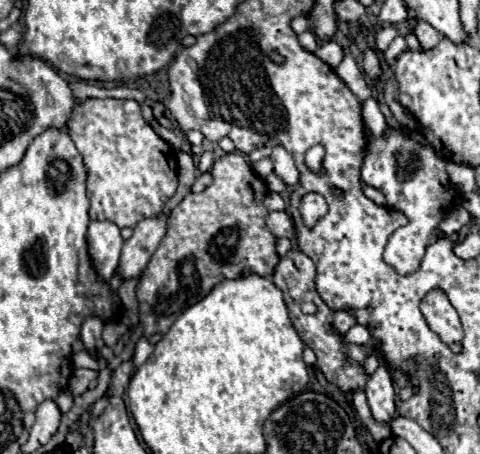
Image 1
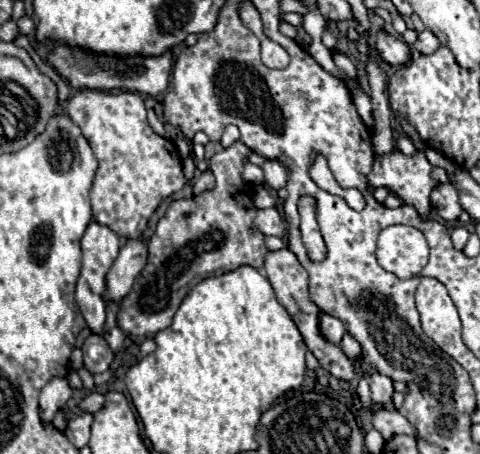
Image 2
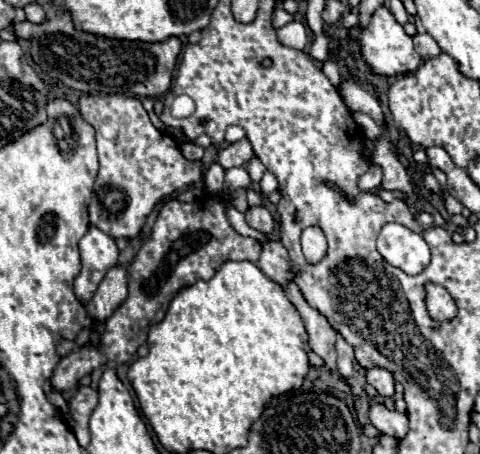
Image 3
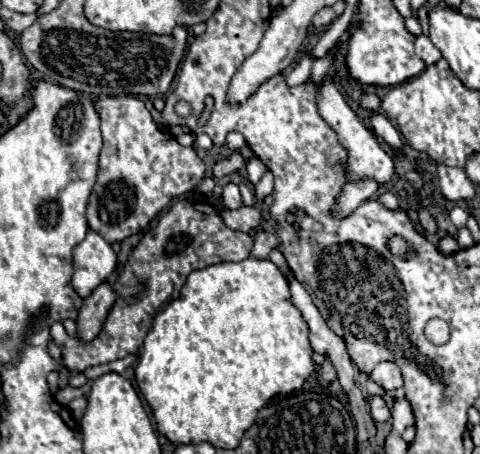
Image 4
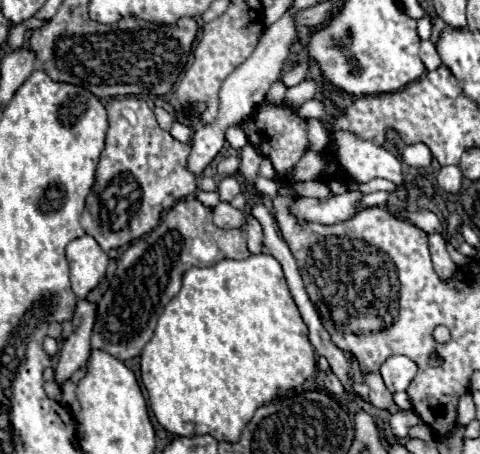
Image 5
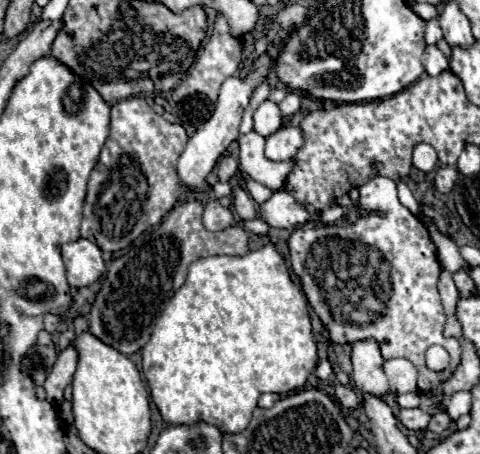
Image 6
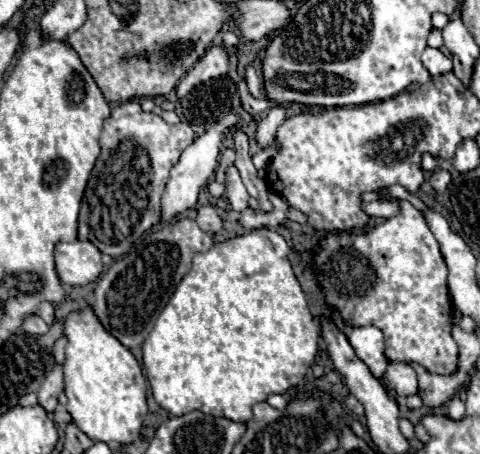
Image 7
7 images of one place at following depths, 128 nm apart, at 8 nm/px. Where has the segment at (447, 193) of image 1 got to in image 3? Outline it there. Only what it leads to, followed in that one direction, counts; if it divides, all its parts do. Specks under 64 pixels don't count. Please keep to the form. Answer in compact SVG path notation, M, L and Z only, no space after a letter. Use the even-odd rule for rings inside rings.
M374 166L360 178L360 188L372 192L372 190L376 190L380 186L380 182L382 182L382 168ZM402 226L382 228L378 252L390 264L406 274L420 274L430 264L430 248L416 232L402 232Z

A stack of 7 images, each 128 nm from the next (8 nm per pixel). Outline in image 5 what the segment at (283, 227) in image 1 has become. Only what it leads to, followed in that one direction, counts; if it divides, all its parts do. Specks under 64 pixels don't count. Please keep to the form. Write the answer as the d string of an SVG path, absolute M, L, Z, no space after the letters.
M220 202L216 208L212 208L212 216L218 228L242 228L242 224L246 222L246 212L236 210L226 202Z

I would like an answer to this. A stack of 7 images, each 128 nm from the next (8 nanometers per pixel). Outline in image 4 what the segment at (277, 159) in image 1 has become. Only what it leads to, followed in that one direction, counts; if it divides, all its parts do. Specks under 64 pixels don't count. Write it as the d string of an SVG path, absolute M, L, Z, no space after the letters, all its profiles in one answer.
M266 172L266 174L262 176L262 180L260 180L260 182L256 184L256 188L254 188L254 194L256 194L258 202L262 202L264 196L272 194L272 190L274 190L274 176L272 176L270 172Z

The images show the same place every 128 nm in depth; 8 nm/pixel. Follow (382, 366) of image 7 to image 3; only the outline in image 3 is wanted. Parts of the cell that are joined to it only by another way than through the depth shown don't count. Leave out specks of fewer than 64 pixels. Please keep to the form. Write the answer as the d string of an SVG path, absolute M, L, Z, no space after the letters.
M372 404L372 408L370 408L370 422L382 434L392 436L392 438L404 438L404 434L408 432L408 418L406 418L406 414L390 410L384 404Z

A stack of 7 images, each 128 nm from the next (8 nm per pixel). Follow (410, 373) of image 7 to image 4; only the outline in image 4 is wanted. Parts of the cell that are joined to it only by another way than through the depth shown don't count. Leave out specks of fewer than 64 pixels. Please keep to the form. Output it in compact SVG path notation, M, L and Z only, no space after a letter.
M380 362L380 364L370 372L370 380L376 382L378 386L382 386L386 392L394 392L396 388L402 386L400 368L396 368L396 364L392 364L392 362Z

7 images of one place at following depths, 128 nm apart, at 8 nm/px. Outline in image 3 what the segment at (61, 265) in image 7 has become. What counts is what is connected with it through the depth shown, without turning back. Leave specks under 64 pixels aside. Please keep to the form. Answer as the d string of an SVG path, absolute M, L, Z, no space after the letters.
M90 226L90 230L80 240L80 256L82 270L74 280L74 294L80 304L88 304L106 276L106 272L118 262L118 246L112 236L104 234L100 228Z

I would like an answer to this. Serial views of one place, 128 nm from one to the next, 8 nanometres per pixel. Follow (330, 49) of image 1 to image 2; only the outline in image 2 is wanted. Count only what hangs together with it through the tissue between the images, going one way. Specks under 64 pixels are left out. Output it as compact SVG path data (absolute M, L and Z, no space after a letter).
M334 50L332 54L334 54L332 58L334 58L336 66L338 66L338 68L340 68L340 70L342 70L342 72L348 76L348 78L356 78L356 68L354 68L354 64L350 62L350 58L348 58L346 54L338 52L338 50Z

